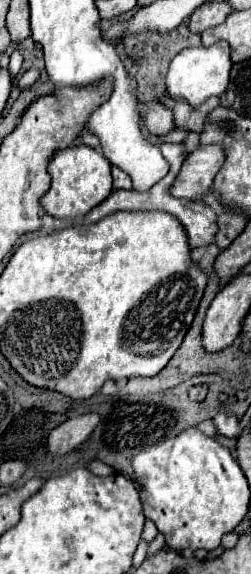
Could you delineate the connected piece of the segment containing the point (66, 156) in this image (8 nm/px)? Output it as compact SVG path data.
M73 145L59 151L49 161L49 175L51 175L51 189L43 197L43 209L61 219L77 219L91 211L93 205L101 203L113 189L111 185L111 163L93 147L87 145Z

